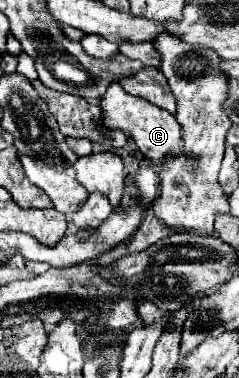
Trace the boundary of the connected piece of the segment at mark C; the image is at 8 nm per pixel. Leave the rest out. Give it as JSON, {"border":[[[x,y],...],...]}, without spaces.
{"border":[[[119,83],[109,85],[107,93],[101,97],[101,109],[103,109],[103,115],[105,115],[105,127],[107,129],[121,129],[125,133],[131,133],[139,151],[145,157],[149,157],[153,163],[163,165],[165,159],[185,157],[183,129],[169,111],[165,111],[161,107],[155,107],[147,99],[127,95]]]}

